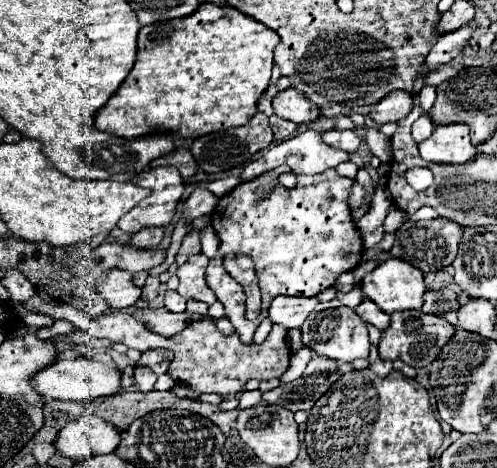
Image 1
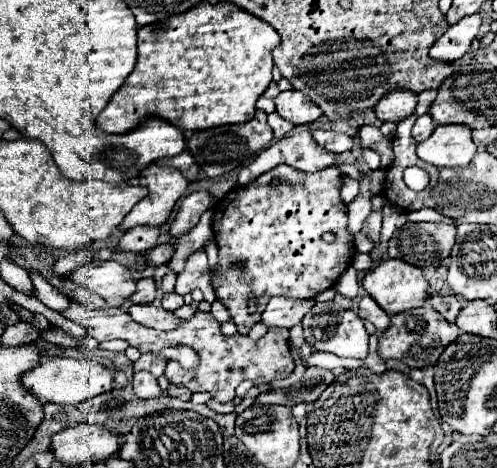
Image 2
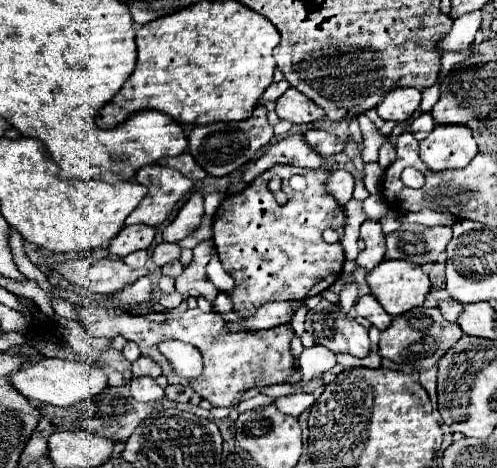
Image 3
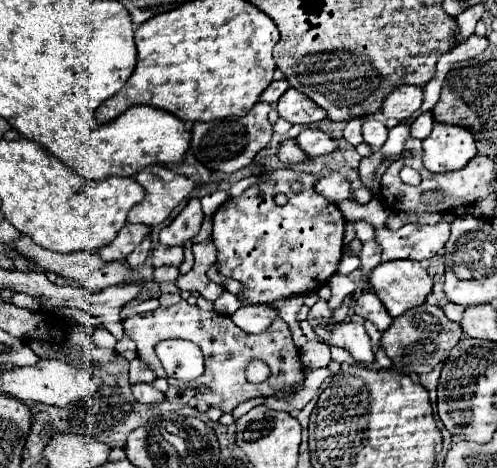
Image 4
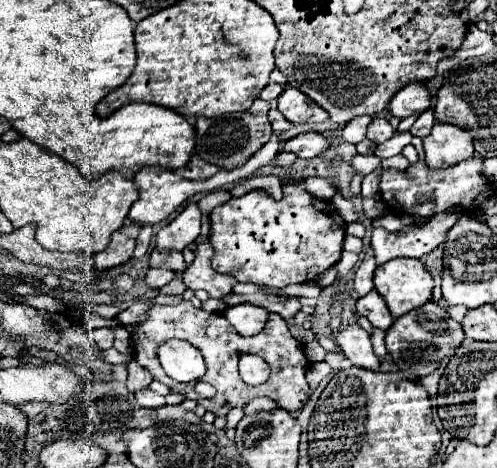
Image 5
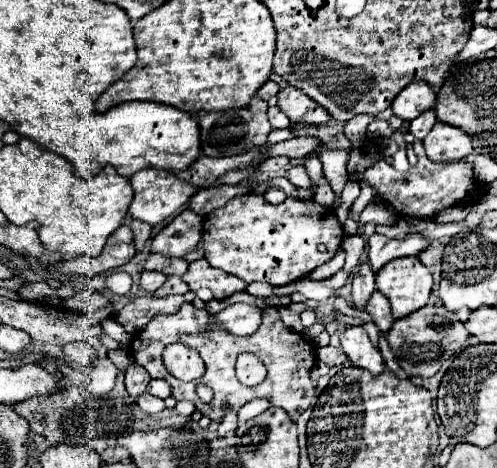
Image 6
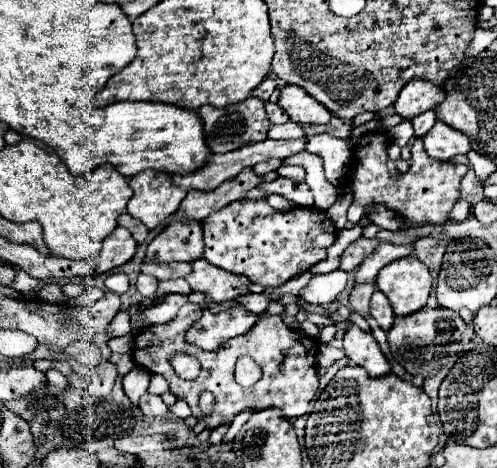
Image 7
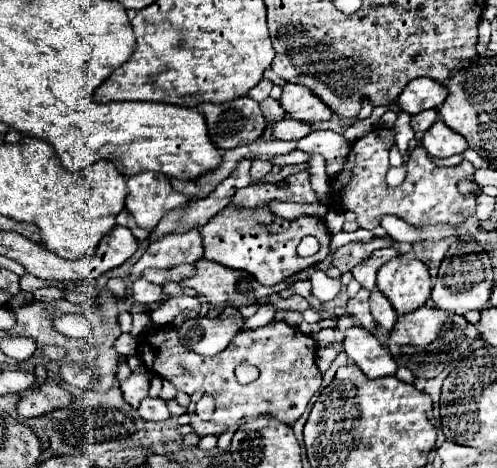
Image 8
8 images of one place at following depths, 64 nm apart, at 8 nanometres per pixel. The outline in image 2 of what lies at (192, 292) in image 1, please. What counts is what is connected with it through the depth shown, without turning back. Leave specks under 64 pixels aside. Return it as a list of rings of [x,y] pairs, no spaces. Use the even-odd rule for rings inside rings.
[[[196,250],[188,256],[186,268],[184,268],[184,272],[178,274],[178,280],[176,280],[176,292],[182,296],[196,288],[202,290],[206,302],[216,300],[216,292],[212,288],[212,276],[208,274],[208,262],[206,262],[204,250]]]

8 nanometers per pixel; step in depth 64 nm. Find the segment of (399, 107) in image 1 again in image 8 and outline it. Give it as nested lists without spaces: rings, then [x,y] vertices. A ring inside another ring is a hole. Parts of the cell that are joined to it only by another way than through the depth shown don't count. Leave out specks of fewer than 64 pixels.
[[[420,78],[412,80],[412,84],[404,88],[404,92],[398,96],[398,106],[408,114],[418,114],[422,110],[442,106],[446,96],[448,96],[446,86],[438,84],[432,78]]]

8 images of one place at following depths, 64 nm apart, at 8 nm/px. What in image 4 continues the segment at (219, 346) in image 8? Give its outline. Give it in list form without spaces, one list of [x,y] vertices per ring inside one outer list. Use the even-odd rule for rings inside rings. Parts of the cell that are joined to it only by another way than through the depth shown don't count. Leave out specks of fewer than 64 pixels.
[[[248,304],[240,306],[234,314],[230,314],[232,322],[244,330],[246,334],[260,334],[264,332],[272,320],[278,316],[278,312],[266,304]]]

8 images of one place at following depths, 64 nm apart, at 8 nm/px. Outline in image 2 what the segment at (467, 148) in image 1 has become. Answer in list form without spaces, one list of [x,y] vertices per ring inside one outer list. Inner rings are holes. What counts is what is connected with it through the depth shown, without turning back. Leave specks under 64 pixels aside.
[[[436,126],[430,138],[418,144],[418,158],[436,168],[468,166],[476,154],[468,126]]]

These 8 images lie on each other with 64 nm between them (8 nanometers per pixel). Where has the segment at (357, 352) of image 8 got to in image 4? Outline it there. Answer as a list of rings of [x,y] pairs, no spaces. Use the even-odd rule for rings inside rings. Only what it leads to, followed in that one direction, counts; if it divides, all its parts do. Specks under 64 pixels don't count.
[[[318,300],[310,308],[308,322],[316,330],[318,340],[348,350],[352,358],[364,366],[374,366],[372,344],[362,324],[348,322],[348,324],[334,326],[334,320],[328,316],[328,310],[324,310],[324,300]]]

